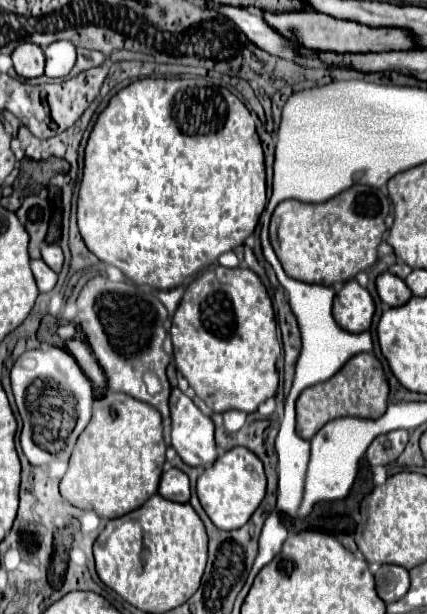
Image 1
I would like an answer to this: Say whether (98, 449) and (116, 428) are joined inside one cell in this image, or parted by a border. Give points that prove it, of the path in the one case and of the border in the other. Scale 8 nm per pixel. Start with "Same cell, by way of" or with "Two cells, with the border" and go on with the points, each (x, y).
Same cell, by way of (106, 434)

